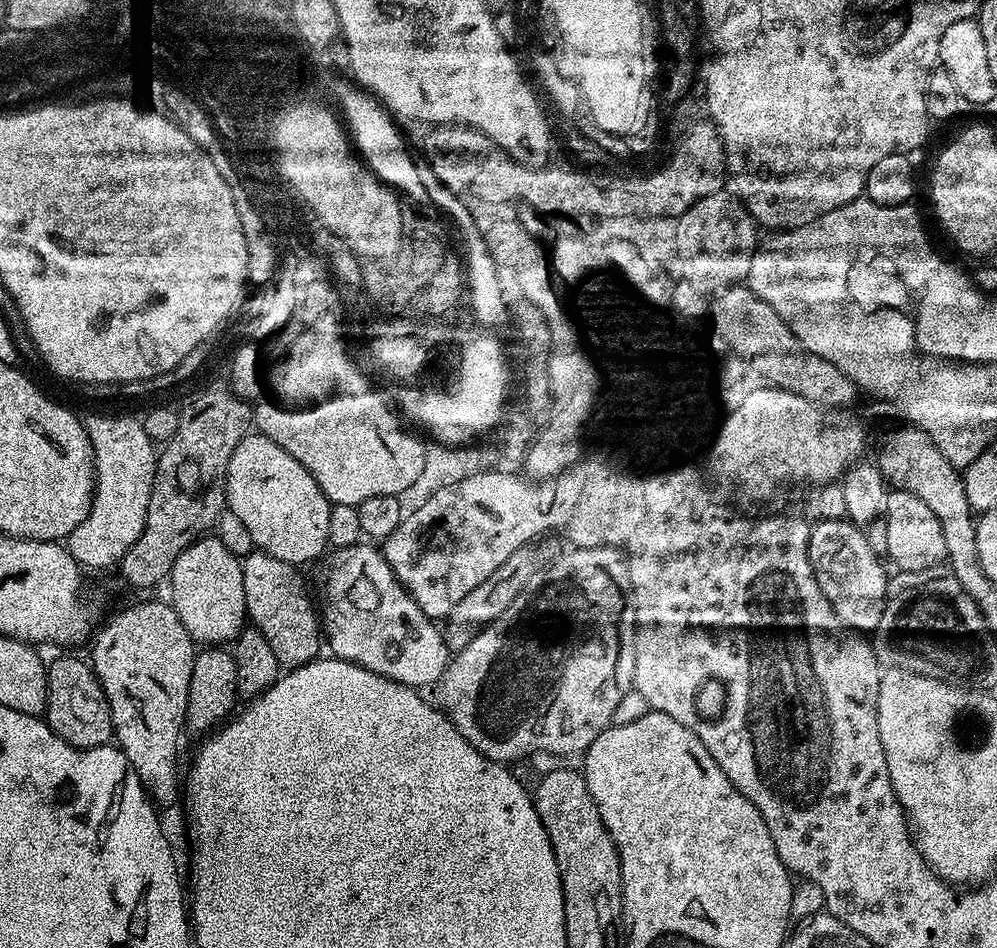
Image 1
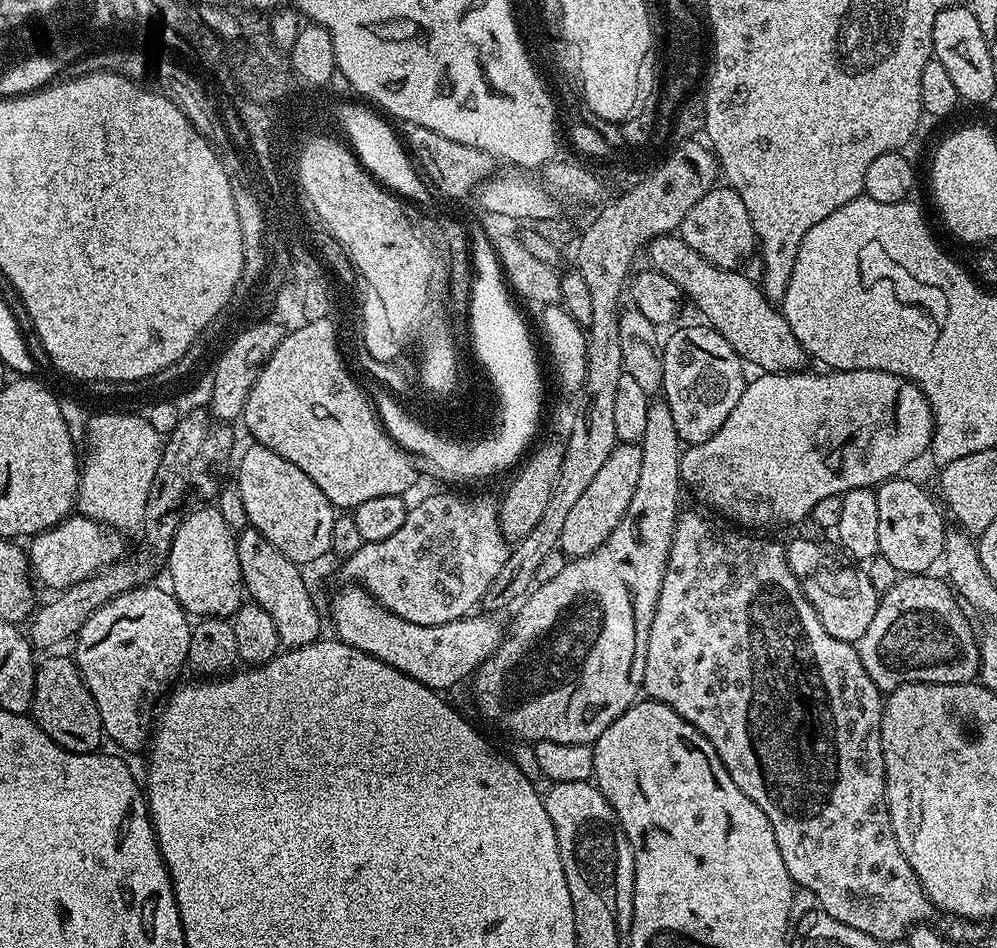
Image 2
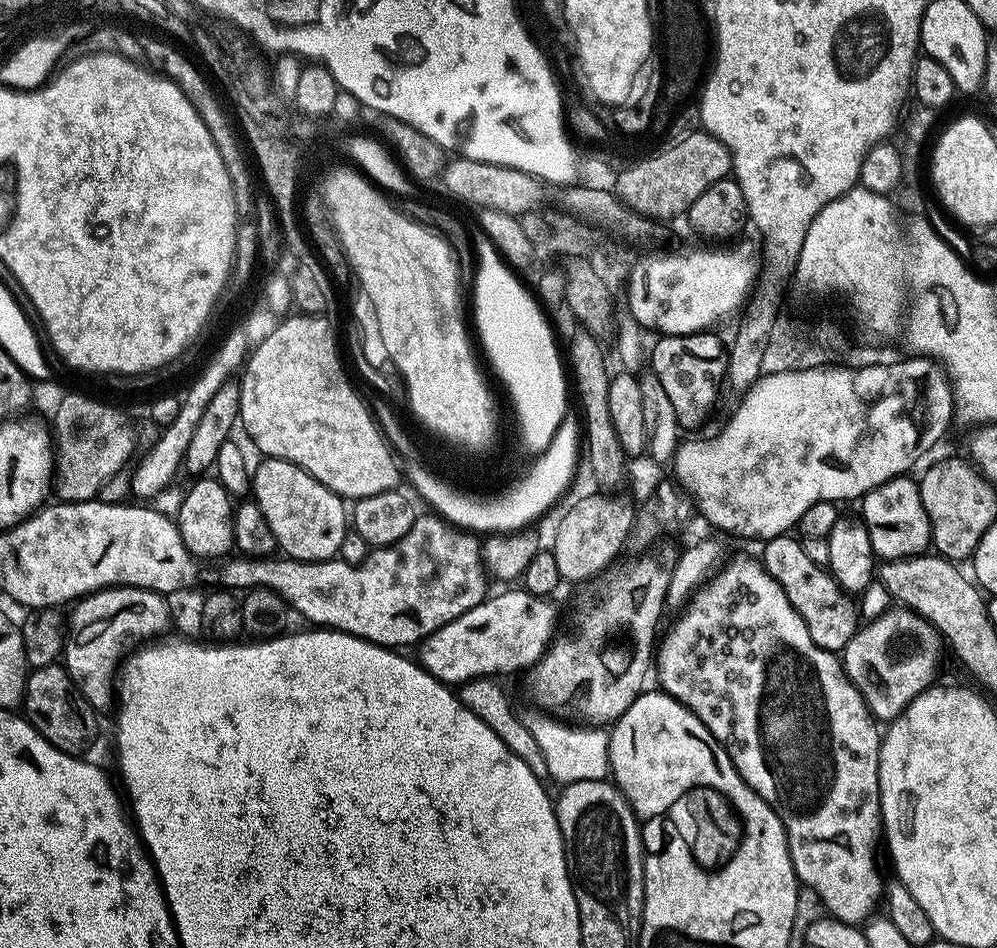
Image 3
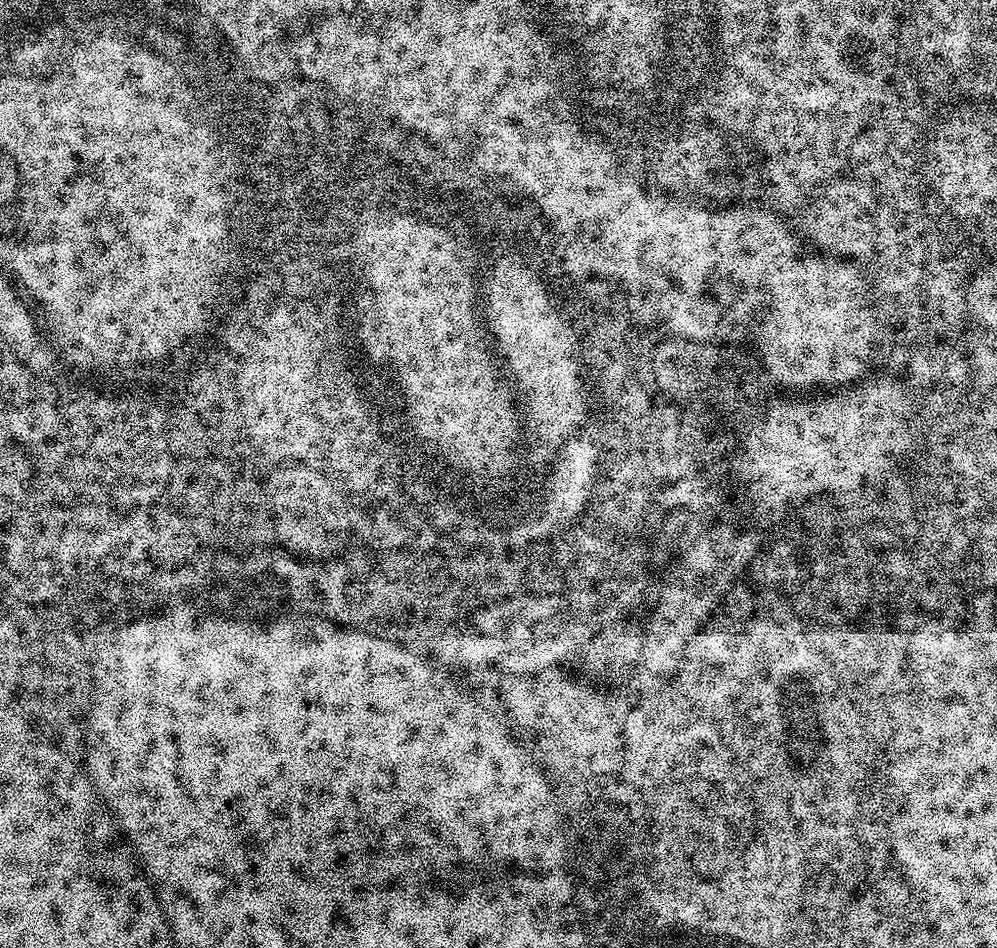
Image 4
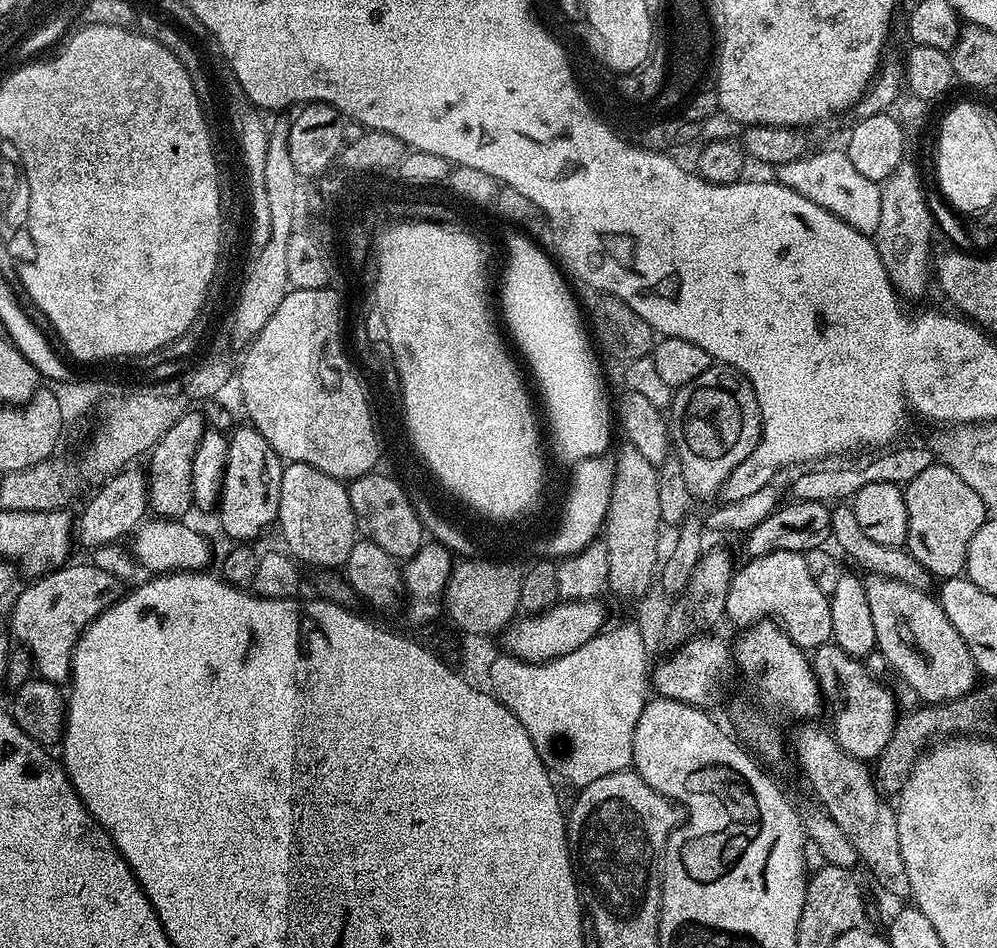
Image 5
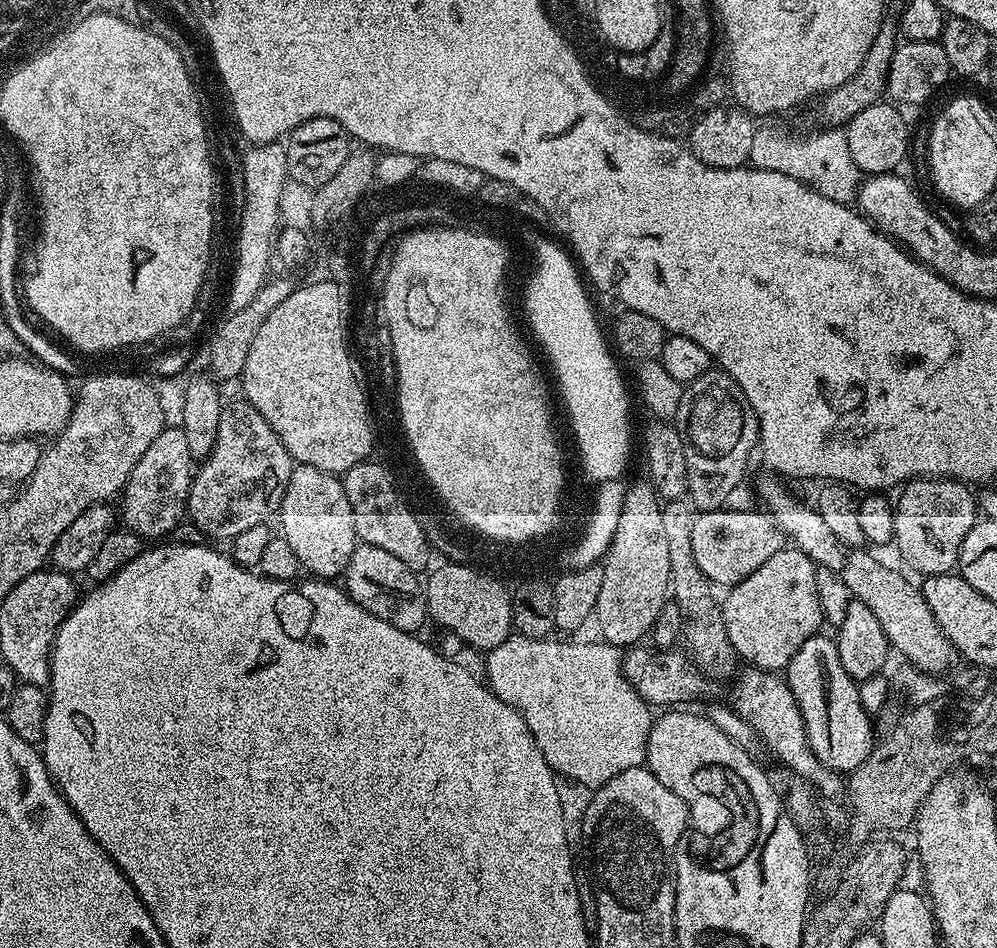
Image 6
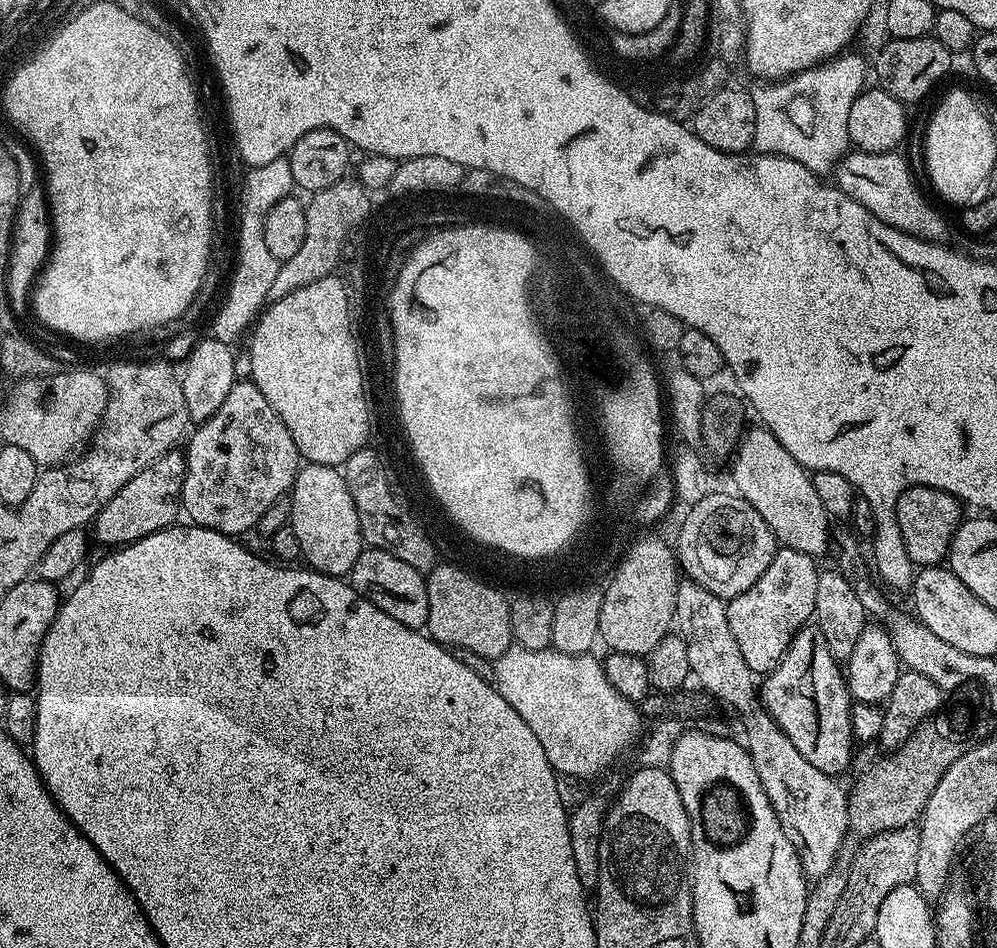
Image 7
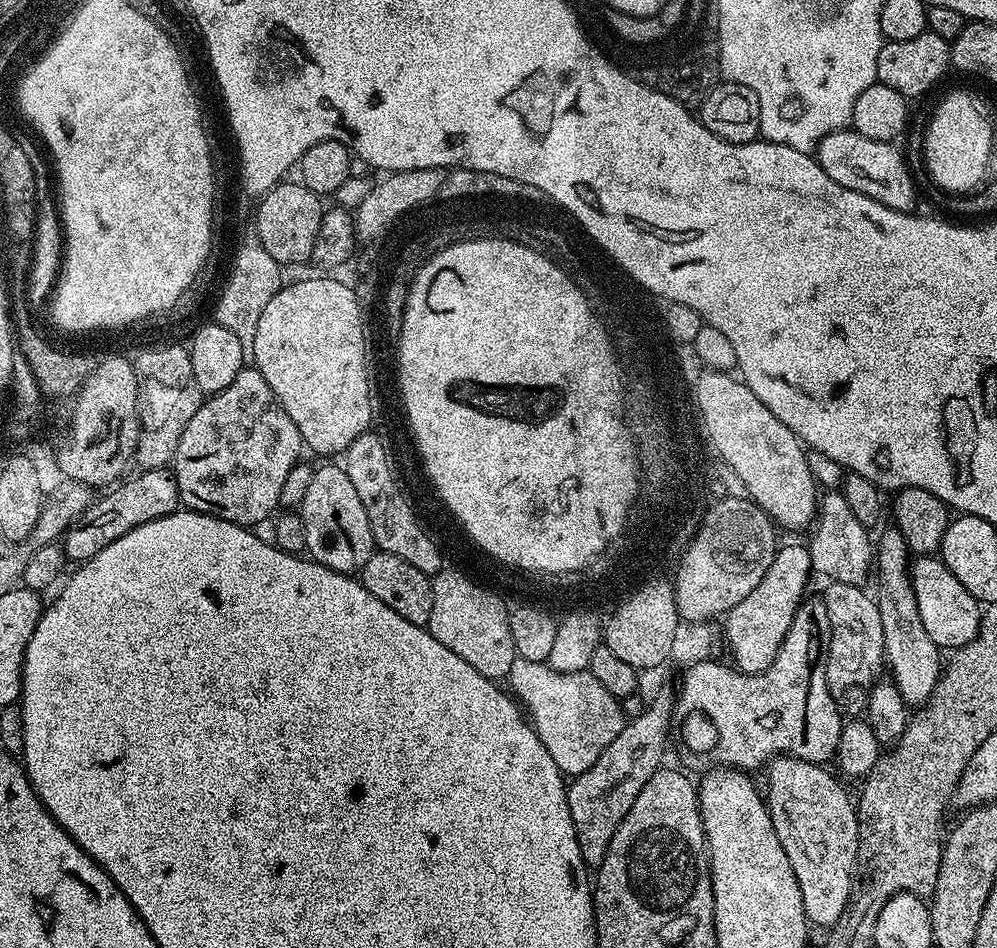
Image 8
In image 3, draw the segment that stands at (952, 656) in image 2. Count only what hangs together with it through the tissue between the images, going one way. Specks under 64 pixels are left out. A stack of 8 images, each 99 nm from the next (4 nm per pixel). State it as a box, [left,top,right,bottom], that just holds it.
[842,606,946,722]

